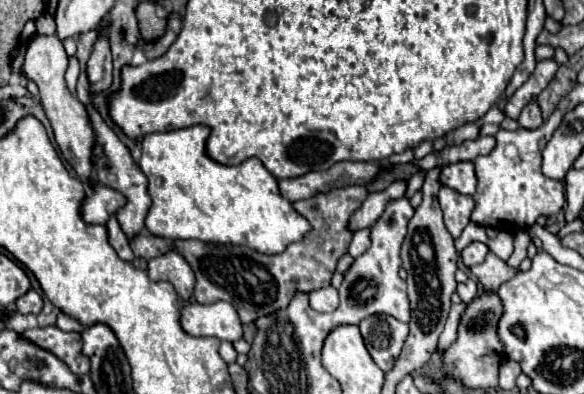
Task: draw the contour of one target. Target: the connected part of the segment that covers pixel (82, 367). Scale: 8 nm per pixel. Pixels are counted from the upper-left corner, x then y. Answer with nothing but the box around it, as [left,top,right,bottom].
[21,326,89,374]

